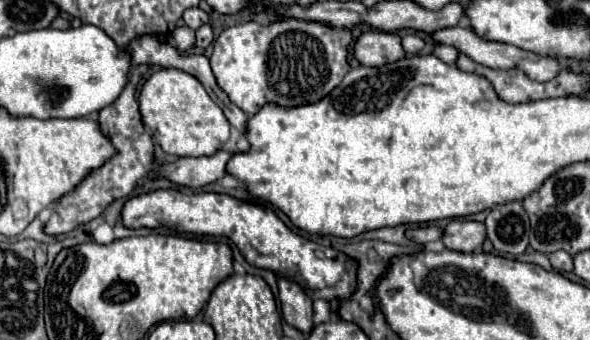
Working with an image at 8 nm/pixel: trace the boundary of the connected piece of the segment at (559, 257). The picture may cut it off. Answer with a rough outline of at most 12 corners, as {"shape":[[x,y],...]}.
{"shape":[[564,250],[552,252],[552,268],[572,272],[572,256]]}

